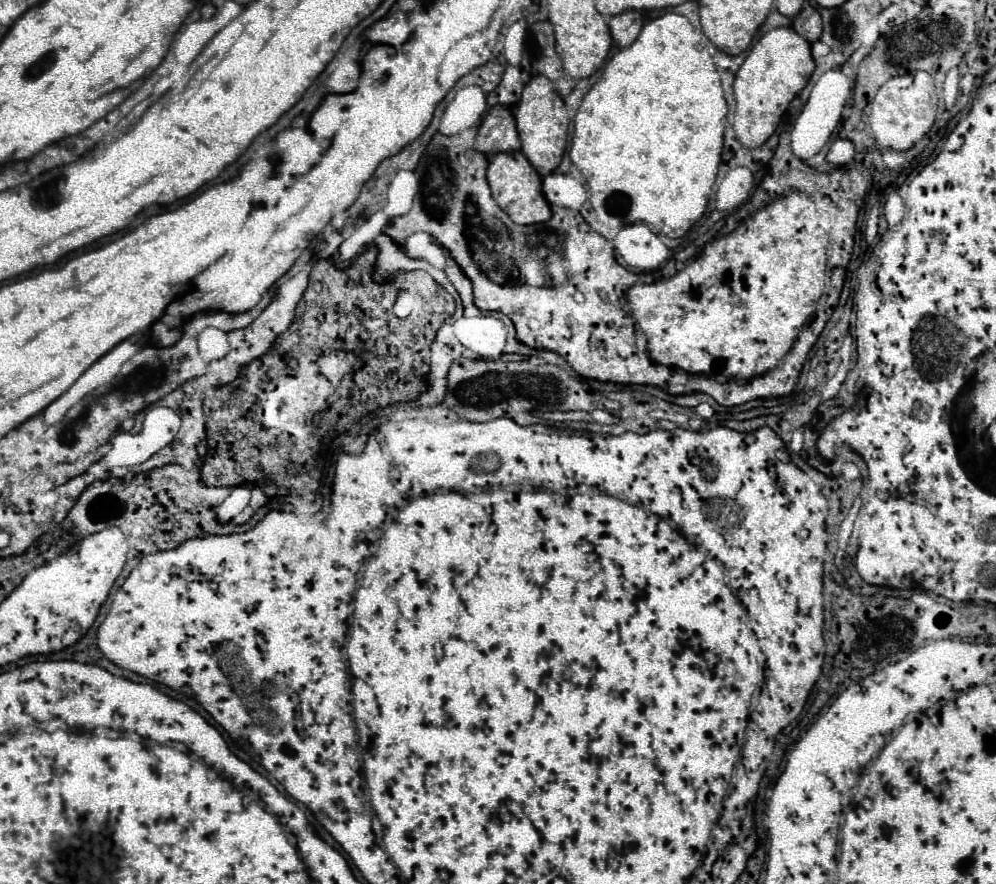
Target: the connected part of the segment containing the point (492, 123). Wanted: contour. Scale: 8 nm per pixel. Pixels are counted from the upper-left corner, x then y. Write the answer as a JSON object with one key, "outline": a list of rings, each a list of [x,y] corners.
{"outline":[[[495,104],[493,108],[487,110],[485,118],[479,124],[477,150],[485,154],[521,150],[519,130],[517,130],[515,116],[509,106]]]}

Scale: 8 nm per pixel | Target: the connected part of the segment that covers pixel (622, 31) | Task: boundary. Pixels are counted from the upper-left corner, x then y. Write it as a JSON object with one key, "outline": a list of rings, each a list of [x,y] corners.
{"outline":[[[625,10],[609,18],[609,28],[619,46],[629,46],[643,28],[643,14],[639,10]]]}

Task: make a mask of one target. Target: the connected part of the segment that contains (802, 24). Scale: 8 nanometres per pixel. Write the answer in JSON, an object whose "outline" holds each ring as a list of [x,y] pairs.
{"outline":[[[805,4],[801,8],[801,12],[795,16],[793,28],[797,30],[797,34],[801,34],[809,42],[819,40],[821,38],[821,32],[823,32],[823,20],[821,20],[819,10],[813,8],[811,4]]]}

